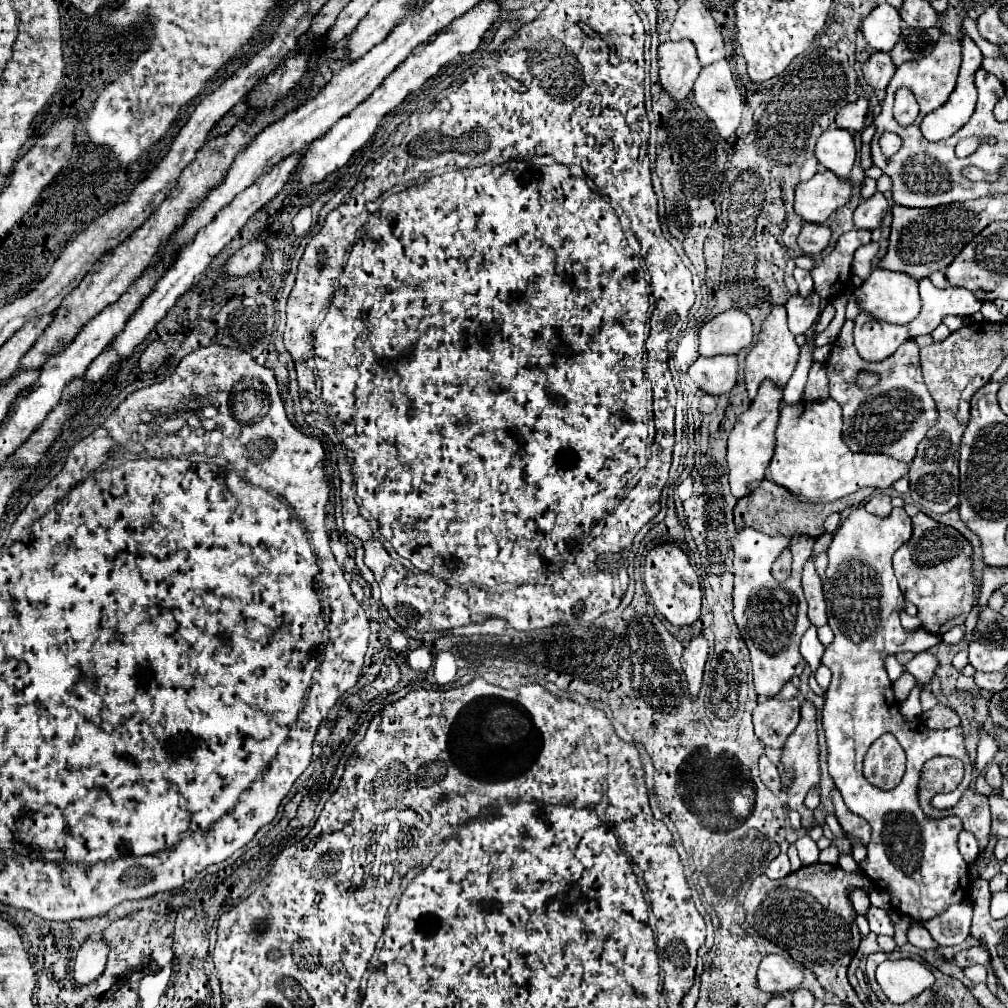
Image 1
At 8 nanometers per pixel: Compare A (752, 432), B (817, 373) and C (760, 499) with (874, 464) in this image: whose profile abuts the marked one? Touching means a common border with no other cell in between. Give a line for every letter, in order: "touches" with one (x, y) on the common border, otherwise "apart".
A: touches (776, 439)
B: touches (815, 401)
C: touches (799, 498)

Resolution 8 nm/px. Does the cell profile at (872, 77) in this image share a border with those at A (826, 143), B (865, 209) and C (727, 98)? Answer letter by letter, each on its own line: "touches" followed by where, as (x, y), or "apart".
A: apart
B: apart
C: apart

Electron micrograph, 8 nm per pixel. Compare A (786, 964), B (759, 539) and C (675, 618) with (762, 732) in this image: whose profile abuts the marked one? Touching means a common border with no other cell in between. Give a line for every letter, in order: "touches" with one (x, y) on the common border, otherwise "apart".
A: apart
B: touches (780, 689)
C: apart

